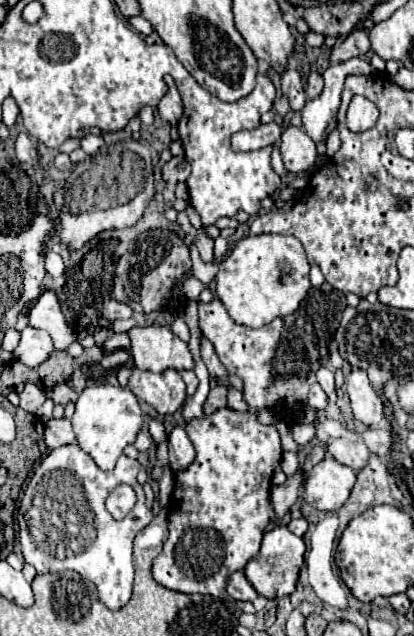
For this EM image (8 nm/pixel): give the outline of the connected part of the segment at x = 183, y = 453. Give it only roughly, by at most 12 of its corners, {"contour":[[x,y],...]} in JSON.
{"contour":[[181,425],[167,435],[171,469],[177,473],[195,459],[193,443]]}

